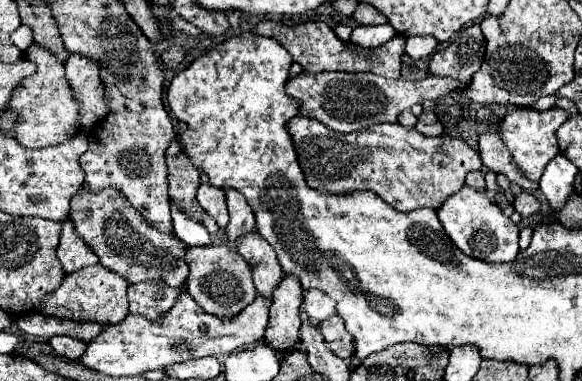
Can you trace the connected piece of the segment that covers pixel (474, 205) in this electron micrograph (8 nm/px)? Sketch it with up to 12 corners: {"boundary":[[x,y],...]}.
{"boundary":[[465,185],[437,209],[465,255],[513,263],[519,229]]}

